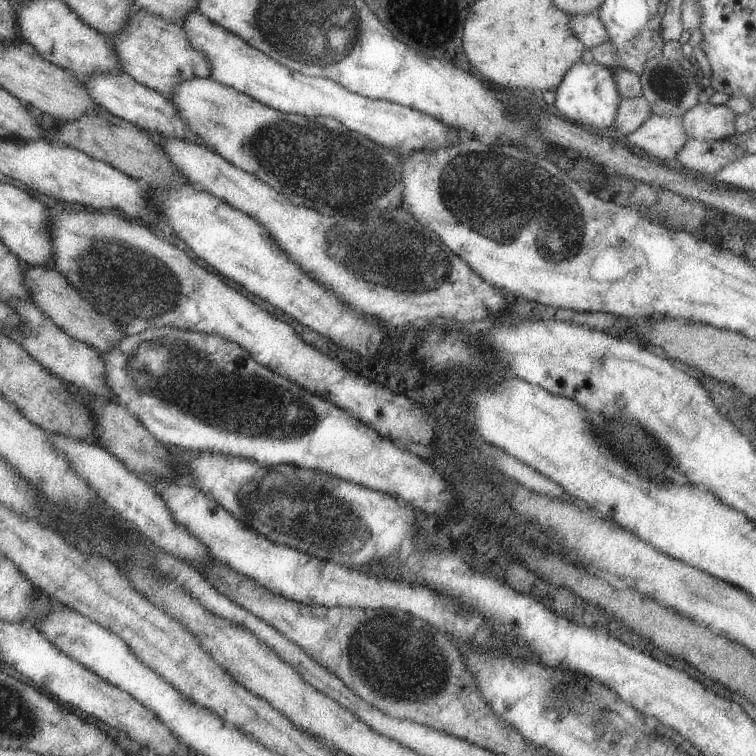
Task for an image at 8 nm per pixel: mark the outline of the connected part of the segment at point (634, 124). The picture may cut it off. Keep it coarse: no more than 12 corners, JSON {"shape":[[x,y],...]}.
{"shape":[[645,98],[621,100],[611,126],[623,136],[649,116]]}

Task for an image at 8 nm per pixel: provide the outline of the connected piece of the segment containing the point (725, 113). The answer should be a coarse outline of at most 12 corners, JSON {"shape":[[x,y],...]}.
{"shape":[[695,104],[681,114],[689,140],[719,142],[735,134],[727,106]]}

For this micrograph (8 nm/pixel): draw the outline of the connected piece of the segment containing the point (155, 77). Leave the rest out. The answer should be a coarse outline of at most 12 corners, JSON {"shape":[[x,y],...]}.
{"shape":[[133,6],[107,38],[119,70],[169,96],[209,78],[183,28]]}

